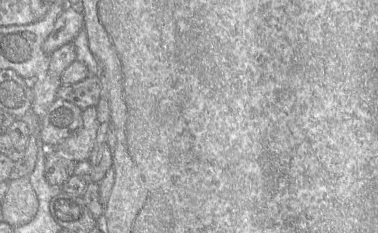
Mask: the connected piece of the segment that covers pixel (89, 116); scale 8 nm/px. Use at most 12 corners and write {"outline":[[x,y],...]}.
{"outline":[[96,106],[82,111],[78,130],[54,149],[76,163],[96,140]]}

